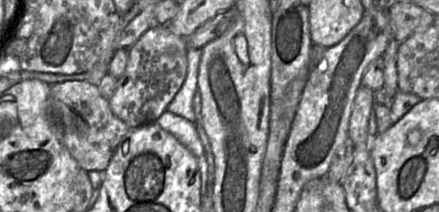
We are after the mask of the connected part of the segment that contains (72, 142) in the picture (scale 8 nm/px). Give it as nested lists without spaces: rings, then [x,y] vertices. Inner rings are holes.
[[[87,81],[51,84],[46,115],[57,137],[87,172],[106,170],[115,149],[131,129],[112,112],[109,100],[101,95],[98,85]]]

